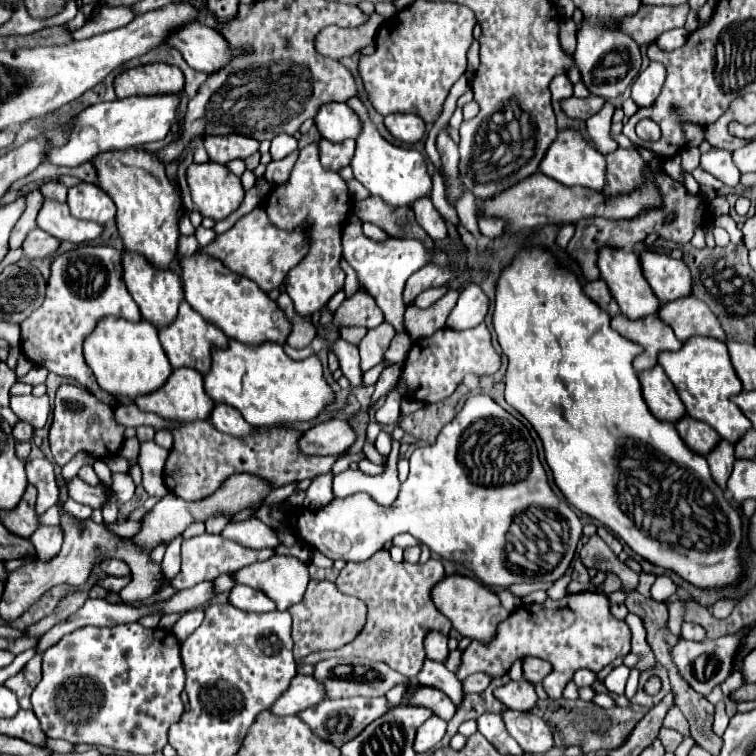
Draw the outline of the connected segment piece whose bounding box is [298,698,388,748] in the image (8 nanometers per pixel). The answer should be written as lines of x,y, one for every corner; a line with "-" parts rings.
340,698
340,700
324,700
320,706
312,706
298,716
312,726
312,730
326,742
332,742
334,746
342,746
344,742
356,738
370,722
380,718
384,712
388,712
386,698

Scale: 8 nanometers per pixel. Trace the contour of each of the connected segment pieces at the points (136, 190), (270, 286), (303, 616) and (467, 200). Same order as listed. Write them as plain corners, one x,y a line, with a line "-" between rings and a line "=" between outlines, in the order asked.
128,148
98,154
92,158
92,166
96,168
100,188
118,208
116,224
124,248
140,252
158,268
168,268
178,250
178,210
182,202
176,188
166,178
164,162
156,154
144,152
142,148
=
258,206
250,214
242,216
234,224
234,228
220,234
210,246
200,248
200,252
212,254
220,262
224,262
224,266
228,266
232,272
252,278
264,292
270,292
278,288
284,282
286,274
306,258
308,246
310,246
310,238
306,232
302,230
290,232
290,230
282,230
274,226
266,210
=
310,580
304,600
288,612
292,616
294,658
298,664
302,664
302,660
316,650
334,650
352,642
366,624
366,604
354,596
340,594
332,582
=
464,192
460,198
456,198
456,200
452,202
452,206
456,208
460,222
462,222
476,238
480,238
480,234
476,232
476,206
478,206
476,198
474,198
472,194

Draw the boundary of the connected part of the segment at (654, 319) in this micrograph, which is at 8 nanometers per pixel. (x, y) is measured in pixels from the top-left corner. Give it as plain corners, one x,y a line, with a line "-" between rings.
618,314
612,318
612,328
644,348
644,352
632,362
636,372
652,368
656,364
658,352
678,350
682,346
682,342
674,336
672,328
664,324
656,314
638,320
630,320
624,314

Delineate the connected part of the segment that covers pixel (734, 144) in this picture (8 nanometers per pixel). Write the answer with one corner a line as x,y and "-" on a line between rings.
720,118
716,124
708,126
706,128
706,140
710,142
710,146
716,146
716,148
722,148
722,150
730,150
734,152
736,148
740,148
740,144
748,142
748,140
738,140
738,138
732,138
728,134
728,122
726,118

